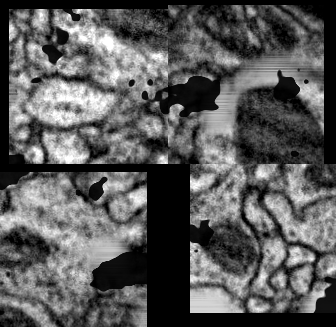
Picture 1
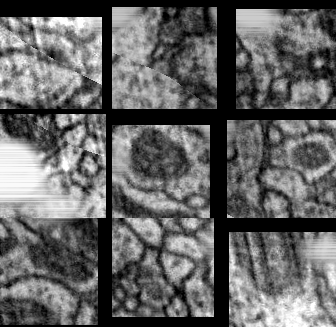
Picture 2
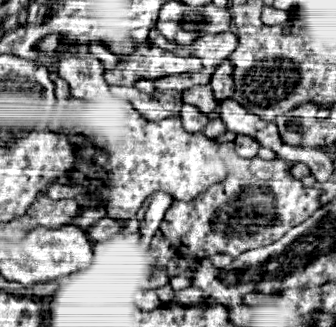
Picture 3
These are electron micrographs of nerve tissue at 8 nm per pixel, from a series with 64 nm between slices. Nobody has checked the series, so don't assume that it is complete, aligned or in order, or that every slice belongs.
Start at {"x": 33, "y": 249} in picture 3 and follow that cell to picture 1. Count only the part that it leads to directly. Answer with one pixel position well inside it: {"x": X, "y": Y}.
{"x": 60, "y": 104}

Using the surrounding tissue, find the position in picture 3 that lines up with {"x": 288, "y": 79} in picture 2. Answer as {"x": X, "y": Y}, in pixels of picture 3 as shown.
{"x": 107, "y": 59}

